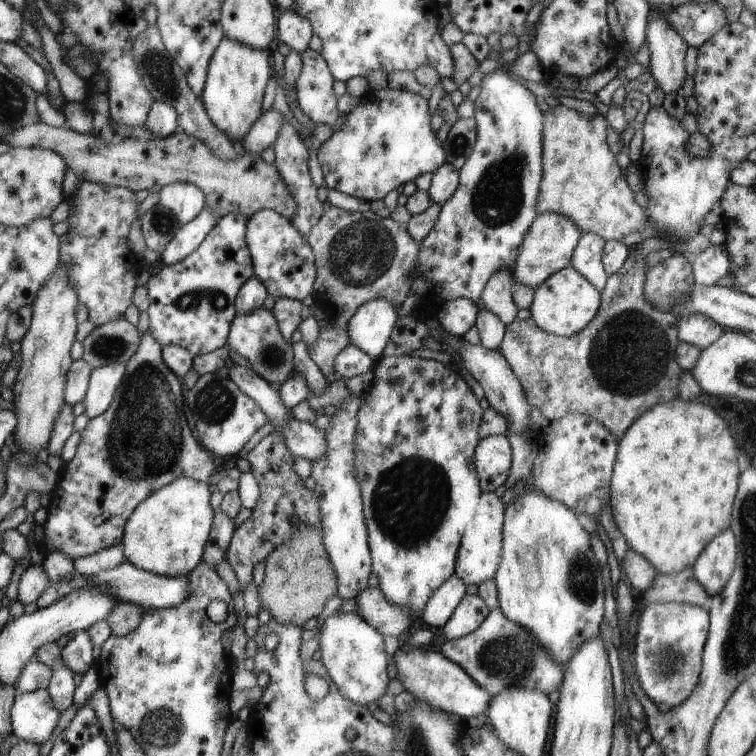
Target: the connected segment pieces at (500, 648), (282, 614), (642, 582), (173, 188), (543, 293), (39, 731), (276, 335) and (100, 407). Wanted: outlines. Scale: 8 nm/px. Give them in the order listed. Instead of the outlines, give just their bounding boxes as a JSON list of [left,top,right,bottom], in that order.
[[442,607,565,696],[259,524,337,626],[619,550,657,592],[158,184,205,226],[530,264,602,337],[11,689,60,745],[228,307,294,388],[84,363,126,419]]

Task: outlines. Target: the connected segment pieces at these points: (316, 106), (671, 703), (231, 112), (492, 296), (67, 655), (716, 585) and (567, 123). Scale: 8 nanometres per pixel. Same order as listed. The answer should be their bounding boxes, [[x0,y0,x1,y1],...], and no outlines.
[[295,47,340,126],[632,603,710,708],[201,38,272,146],[479,268,519,325],[61,629,95,674],[693,528,740,596],[537,105,664,248]]

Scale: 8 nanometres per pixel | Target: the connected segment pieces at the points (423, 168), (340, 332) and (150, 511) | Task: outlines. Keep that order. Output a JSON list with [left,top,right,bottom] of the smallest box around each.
[[316,88,446,202],[307,205,421,378],[123,478,216,576]]

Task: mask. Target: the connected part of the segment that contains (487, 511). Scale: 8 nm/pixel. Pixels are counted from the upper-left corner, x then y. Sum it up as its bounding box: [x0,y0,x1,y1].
[455,492,504,587]

